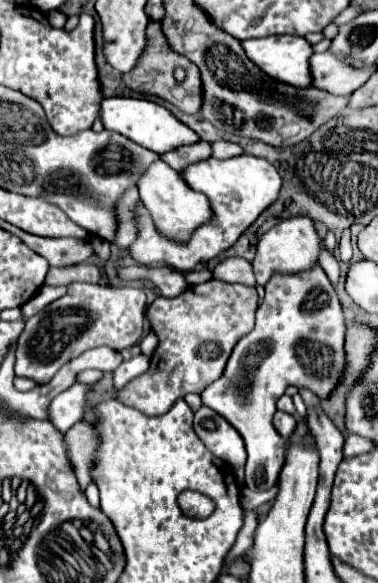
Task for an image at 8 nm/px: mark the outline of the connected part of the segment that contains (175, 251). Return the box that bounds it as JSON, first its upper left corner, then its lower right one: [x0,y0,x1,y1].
[129,153,281,273]

